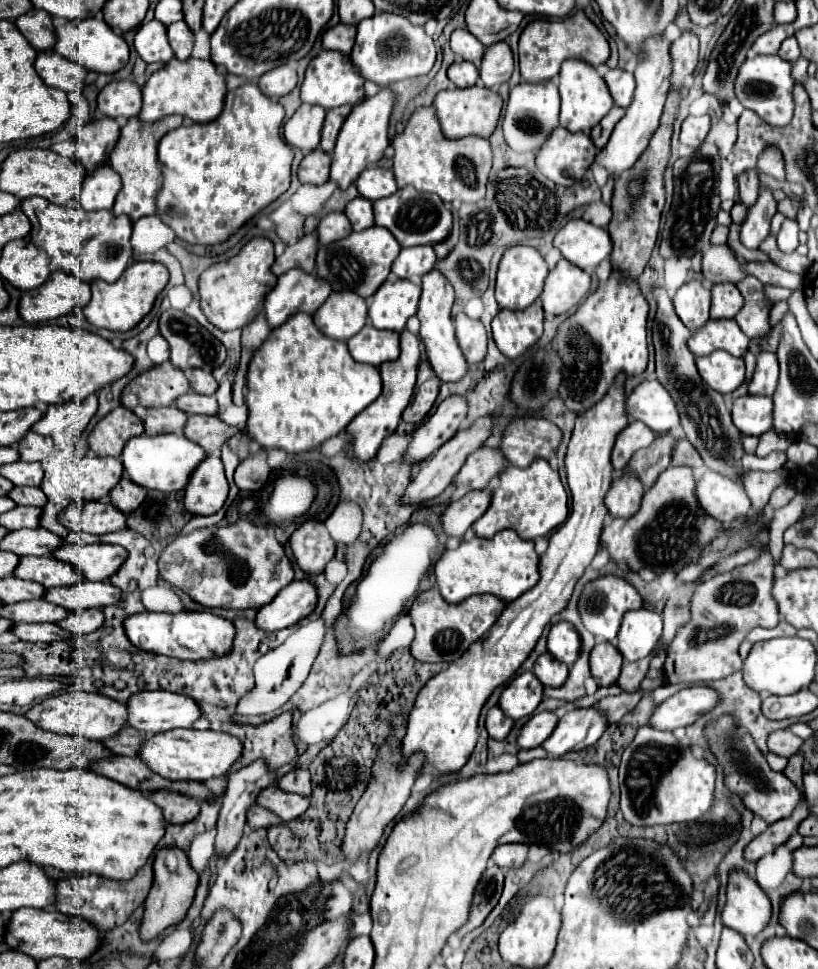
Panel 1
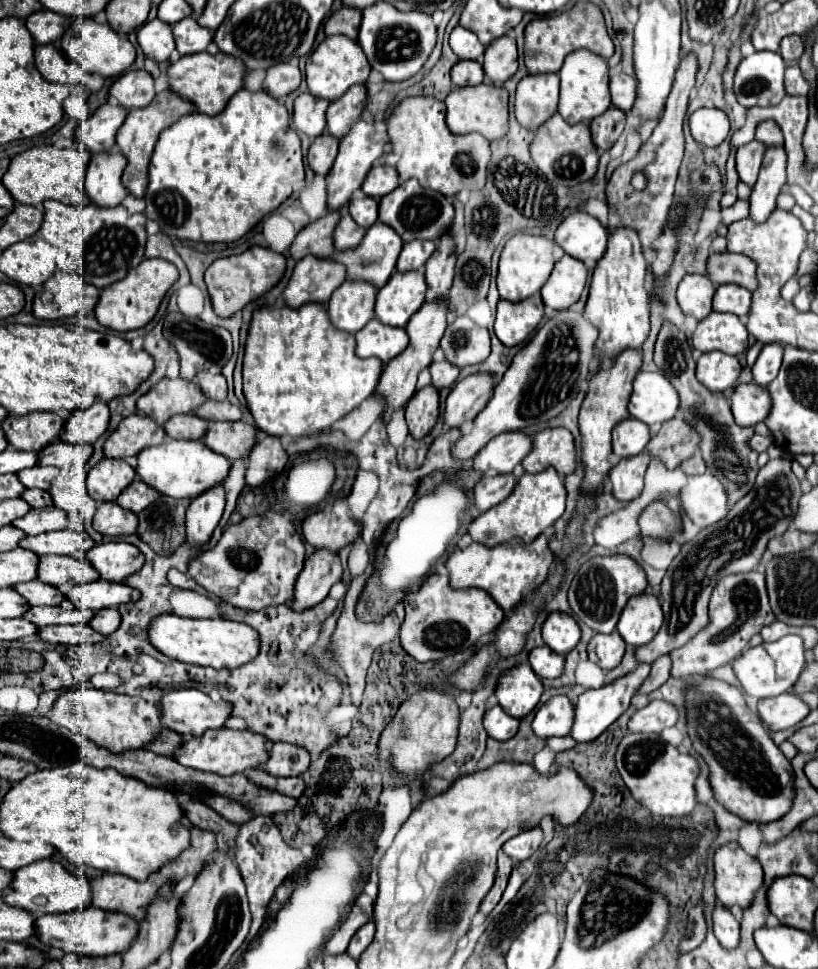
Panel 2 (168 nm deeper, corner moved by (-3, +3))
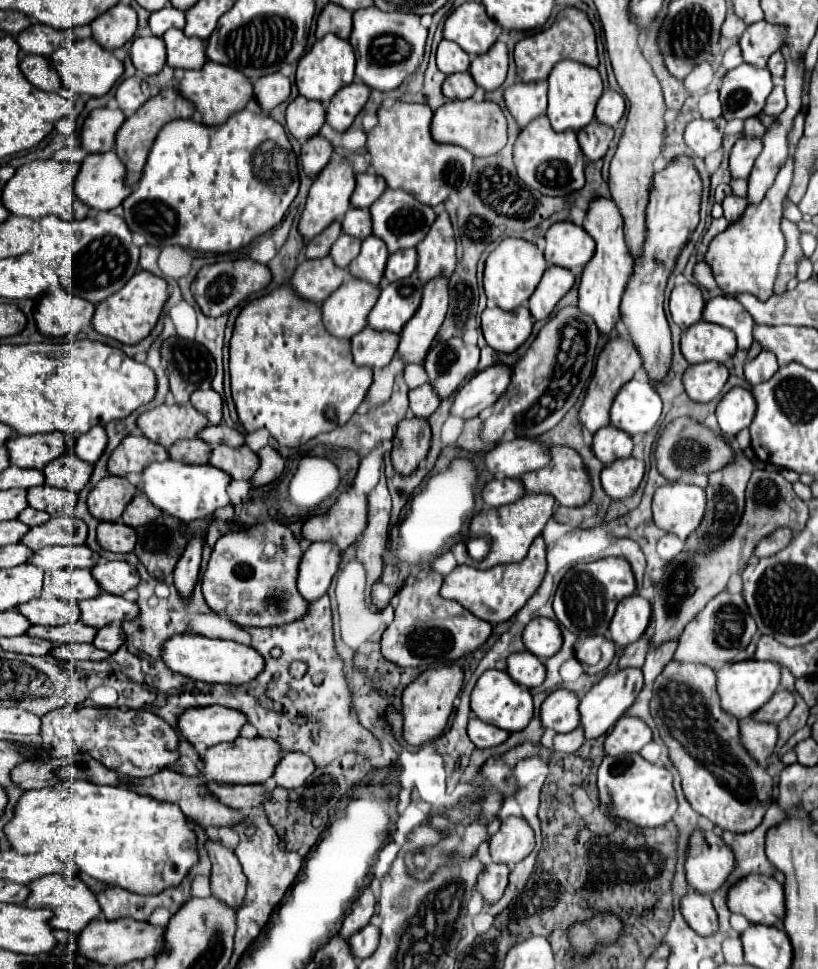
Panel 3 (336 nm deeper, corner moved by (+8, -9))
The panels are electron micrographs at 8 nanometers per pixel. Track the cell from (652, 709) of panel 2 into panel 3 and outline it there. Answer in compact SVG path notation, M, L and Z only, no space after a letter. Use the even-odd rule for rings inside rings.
M622 716L604 740L606 754L640 752L652 740L652 730L642 718Z

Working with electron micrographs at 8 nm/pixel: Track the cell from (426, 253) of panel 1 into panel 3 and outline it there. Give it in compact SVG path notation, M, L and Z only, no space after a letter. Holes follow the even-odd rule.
M400 250L394 254L390 254L384 276L386 276L390 282L408 278L408 276L416 270L416 260L418 260L416 250Z

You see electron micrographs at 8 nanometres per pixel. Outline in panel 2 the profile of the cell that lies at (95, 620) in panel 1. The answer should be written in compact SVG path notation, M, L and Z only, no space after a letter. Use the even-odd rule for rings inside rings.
M105 608L105 610L99 610L93 620L91 620L91 628L103 636L109 636L113 634L121 624L121 614L117 608Z

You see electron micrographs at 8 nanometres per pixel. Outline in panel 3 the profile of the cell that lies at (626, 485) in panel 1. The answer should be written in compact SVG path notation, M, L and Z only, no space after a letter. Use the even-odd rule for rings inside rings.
M624 458L622 462L614 462L602 470L602 488L612 500L630 498L640 486L644 476L644 462L636 458Z

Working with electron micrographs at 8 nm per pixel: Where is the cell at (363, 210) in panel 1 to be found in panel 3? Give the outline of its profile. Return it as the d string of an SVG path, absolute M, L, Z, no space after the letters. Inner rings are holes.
M350 208L342 218L342 230L354 238L368 238L372 234L372 222L368 208Z

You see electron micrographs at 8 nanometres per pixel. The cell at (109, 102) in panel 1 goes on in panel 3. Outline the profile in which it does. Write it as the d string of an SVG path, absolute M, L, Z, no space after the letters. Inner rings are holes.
M136 76L126 78L116 90L116 100L118 100L118 106L122 112L134 114L148 100L142 90L142 80L138 80Z

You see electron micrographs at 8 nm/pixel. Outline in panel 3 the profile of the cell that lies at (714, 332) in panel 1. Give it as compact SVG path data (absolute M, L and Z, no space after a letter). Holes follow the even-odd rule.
M704 320L696 322L682 334L682 354L688 364L700 364L716 360L724 364L736 352L734 332L718 324L708 324Z

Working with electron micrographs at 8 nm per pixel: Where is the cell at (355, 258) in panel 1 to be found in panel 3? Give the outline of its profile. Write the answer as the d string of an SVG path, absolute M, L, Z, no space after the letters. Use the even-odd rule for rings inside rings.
M368 236L366 240L362 240L362 250L350 262L348 272L350 272L350 276L354 276L358 280L366 280L374 286L380 286L380 280L382 280L384 268L386 268L386 260L388 260L386 244L380 238Z

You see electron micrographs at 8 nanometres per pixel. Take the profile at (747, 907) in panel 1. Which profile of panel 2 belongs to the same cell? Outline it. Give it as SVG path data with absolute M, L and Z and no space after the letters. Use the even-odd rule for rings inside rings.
M737 842L723 844L713 854L715 894L727 908L747 908L755 890L763 884L763 868L757 858L749 856Z

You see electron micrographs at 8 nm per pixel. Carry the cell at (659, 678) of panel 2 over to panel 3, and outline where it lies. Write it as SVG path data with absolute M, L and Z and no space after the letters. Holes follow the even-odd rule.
M666 642L666 646L658 646L658 650L650 650L646 656L646 662L642 666L644 678L646 678L646 686L652 686L654 680L658 678L658 674L666 668L666 664L672 660L674 650L676 650L676 642Z

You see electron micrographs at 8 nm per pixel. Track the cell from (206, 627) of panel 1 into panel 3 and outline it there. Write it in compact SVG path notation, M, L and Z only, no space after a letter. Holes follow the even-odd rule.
M174 634L162 644L162 662L176 674L208 684L246 684L262 672L264 658L246 644L202 638L198 634Z

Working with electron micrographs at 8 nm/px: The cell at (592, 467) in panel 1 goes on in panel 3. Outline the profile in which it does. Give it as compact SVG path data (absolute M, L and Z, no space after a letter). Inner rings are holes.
M612 338L608 340L608 344L604 346L604 350L600 352L598 356L598 362L596 362L596 368L594 368L594 376L588 384L588 390L586 390L586 398L582 402L582 408L578 412L578 420L582 424L582 428L590 430L592 434L604 426L610 424L610 406L612 406L612 400L614 396L618 394L618 390L630 382L634 378L634 374L642 368L642 358L638 354L638 350L634 348L634 344L628 340L628 338Z

